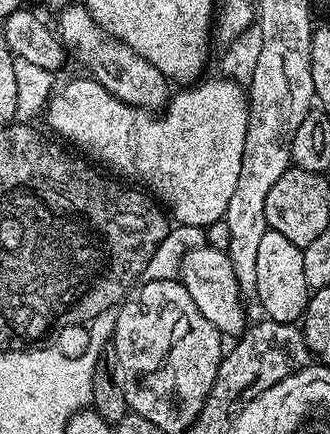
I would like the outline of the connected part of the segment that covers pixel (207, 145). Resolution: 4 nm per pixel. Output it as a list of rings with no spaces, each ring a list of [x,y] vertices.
[[[89,76],[81,77],[82,78],[72,79],[70,86],[64,87],[63,90],[61,87],[61,89],[51,97],[48,103],[50,126],[59,134],[57,137],[59,139],[67,138],[67,140],[62,140],[69,143],[71,147],[79,146],[79,148],[83,150],[81,153],[85,155],[87,159],[95,160],[94,158],[99,158],[99,160],[103,162],[103,164],[101,163],[103,167],[111,166],[112,169],[119,170],[120,173],[127,174],[130,178],[138,177],[139,180],[143,182],[141,185],[145,187],[147,191],[153,192],[157,201],[169,211],[175,223],[201,226],[203,228],[210,227],[209,225],[211,222],[221,223],[226,216],[228,200],[232,196],[232,192],[236,192],[236,180],[240,180],[240,160],[244,160],[244,140],[246,139],[246,133],[248,132],[248,116],[250,115],[247,91],[230,78],[216,76],[216,78],[208,79],[209,77],[207,77],[205,80],[191,85],[189,88],[179,89],[182,91],[180,91],[179,94],[177,91],[177,93],[171,97],[170,101],[166,103],[161,113],[158,113],[148,110],[139,110],[136,106],[124,104],[117,96],[115,96],[115,94],[108,92],[99,84],[99,82],[94,81],[93,78]]]

